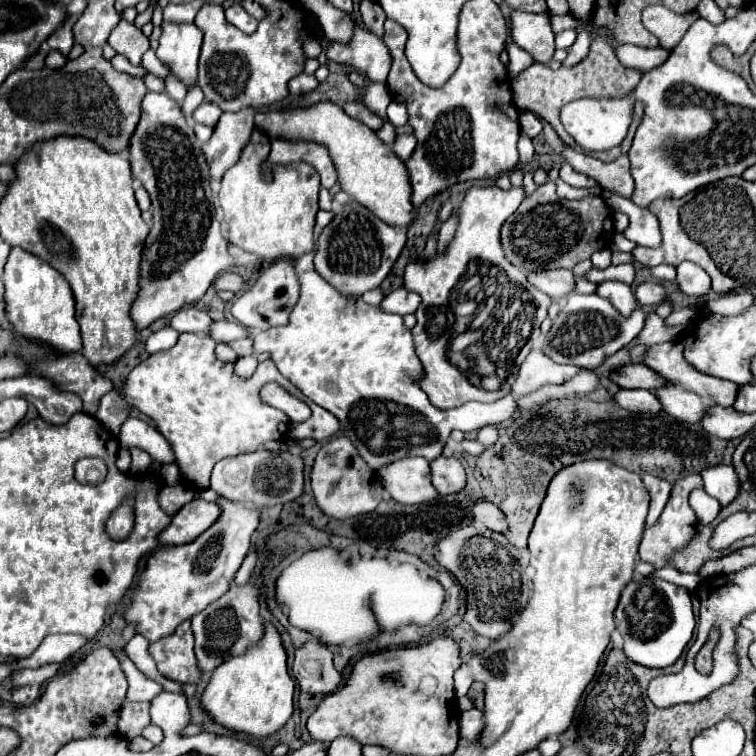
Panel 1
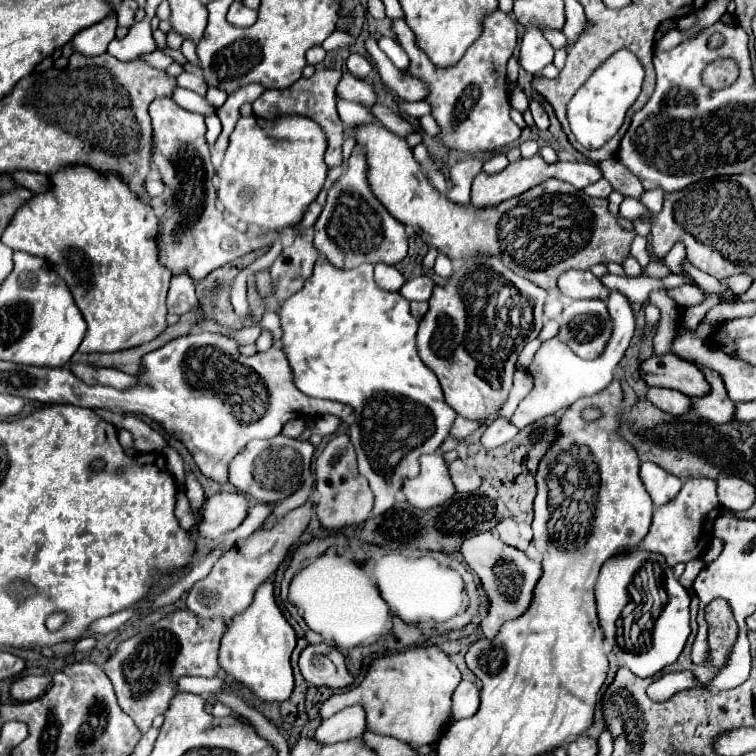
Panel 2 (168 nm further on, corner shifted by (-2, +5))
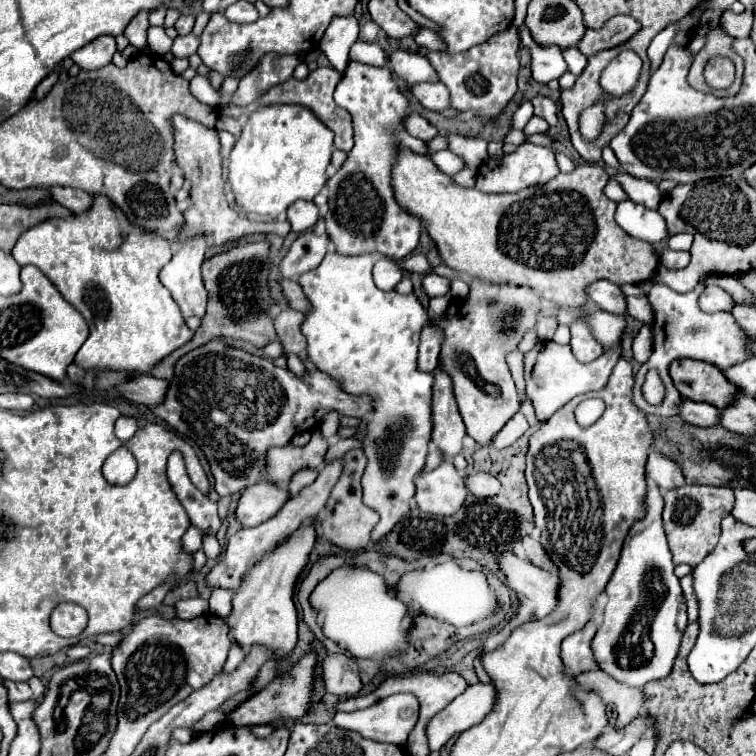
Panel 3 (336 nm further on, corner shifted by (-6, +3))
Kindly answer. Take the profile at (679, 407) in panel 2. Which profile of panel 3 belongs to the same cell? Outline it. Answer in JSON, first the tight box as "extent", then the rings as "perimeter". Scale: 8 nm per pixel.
{"extent":[680,400,720,426],"perimeter":[[[682,400],[680,416],[694,426],[716,426],[720,424],[720,410],[708,402],[694,402]]]}

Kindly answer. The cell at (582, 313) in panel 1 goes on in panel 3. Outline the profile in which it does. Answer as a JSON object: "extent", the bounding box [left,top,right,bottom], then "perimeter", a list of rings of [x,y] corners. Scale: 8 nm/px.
{"extent":[570,320,604,362],"perimeter":[[[578,320],[576,324],[570,326],[570,332],[572,332],[570,348],[572,348],[572,352],[574,352],[578,362],[592,362],[592,360],[596,360],[604,352],[602,346],[590,334],[586,322]]]}

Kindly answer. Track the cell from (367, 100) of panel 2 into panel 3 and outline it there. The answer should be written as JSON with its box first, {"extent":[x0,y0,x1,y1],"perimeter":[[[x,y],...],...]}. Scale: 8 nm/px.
{"extent":[326,62,420,260],"perimeter":[[[350,62],[340,84],[336,86],[334,100],[338,106],[346,108],[352,116],[354,124],[354,148],[348,152],[346,162],[342,168],[328,180],[328,214],[326,214],[326,232],[330,240],[336,244],[336,250],[340,254],[372,254],[380,252],[388,258],[400,260],[406,258],[416,246],[420,238],[420,220],[406,212],[396,200],[394,200],[394,188],[392,188],[392,166],[398,152],[398,138],[396,132],[404,128],[404,120],[410,114],[410,102],[400,92],[398,84],[392,78],[392,70],[388,66],[376,68],[362,62]]]}

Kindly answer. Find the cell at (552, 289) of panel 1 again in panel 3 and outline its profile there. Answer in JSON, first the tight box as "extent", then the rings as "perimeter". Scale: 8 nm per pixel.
{"extent":[588,280,626,314],"perimeter":[[[598,280],[588,286],[588,296],[590,300],[612,314],[624,314],[626,312],[626,296],[620,290],[620,286],[608,282],[608,280]]]}

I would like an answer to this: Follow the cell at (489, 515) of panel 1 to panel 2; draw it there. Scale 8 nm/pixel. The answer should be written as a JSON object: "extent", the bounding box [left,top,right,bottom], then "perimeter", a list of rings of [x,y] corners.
{"extent":[496,518,526,548],"perimeter":[[[504,518],[504,520],[500,520],[498,524],[496,524],[496,532],[498,532],[498,536],[500,536],[500,540],[502,542],[506,542],[506,544],[510,544],[510,546],[514,546],[514,548],[524,548],[526,546],[526,542],[522,540],[522,536],[520,536],[520,530],[518,530],[518,522],[514,520],[514,518]]]}

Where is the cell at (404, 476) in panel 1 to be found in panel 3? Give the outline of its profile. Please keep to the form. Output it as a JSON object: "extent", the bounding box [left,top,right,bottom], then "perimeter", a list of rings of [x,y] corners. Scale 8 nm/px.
{"extent":[416,460,466,516],"perimeter":[[[444,460],[432,472],[420,474],[416,478],[416,502],[420,510],[438,514],[438,516],[452,516],[466,500],[466,486],[458,470],[454,468],[452,460]]]}

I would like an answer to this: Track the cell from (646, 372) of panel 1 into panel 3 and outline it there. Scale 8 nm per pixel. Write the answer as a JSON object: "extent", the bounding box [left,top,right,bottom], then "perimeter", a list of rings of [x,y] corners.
{"extent":[670,358,740,408],"perimeter":[[[682,358],[682,360],[674,360],[670,364],[670,376],[676,384],[676,388],[680,390],[682,398],[688,398],[688,400],[696,400],[696,402],[708,402],[716,408],[726,408],[734,402],[736,394],[740,390],[736,390],[736,386],[732,386],[728,382],[728,378],[724,378],[724,374],[720,372],[720,368],[708,364],[708,362],[702,362],[702,360],[692,360],[692,358]]]}

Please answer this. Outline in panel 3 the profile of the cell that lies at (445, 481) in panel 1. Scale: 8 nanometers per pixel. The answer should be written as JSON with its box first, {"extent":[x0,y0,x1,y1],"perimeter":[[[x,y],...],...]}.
{"extent":[466,472,502,498],"perimeter":[[[476,472],[472,476],[466,478],[466,488],[474,494],[474,496],[480,496],[480,498],[492,498],[500,492],[502,484],[496,476],[488,474],[488,472]]]}

